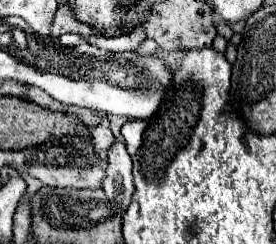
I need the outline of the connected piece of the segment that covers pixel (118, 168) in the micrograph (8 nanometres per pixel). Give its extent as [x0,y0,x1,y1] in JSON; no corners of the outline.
[103,141,135,211]

